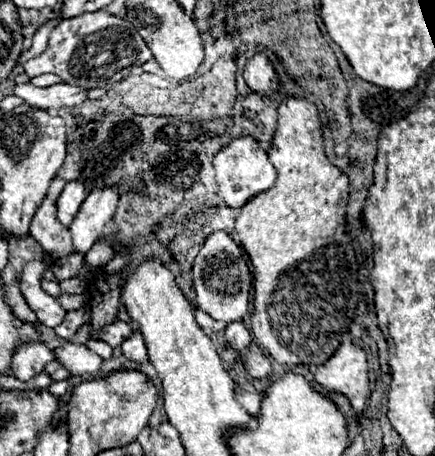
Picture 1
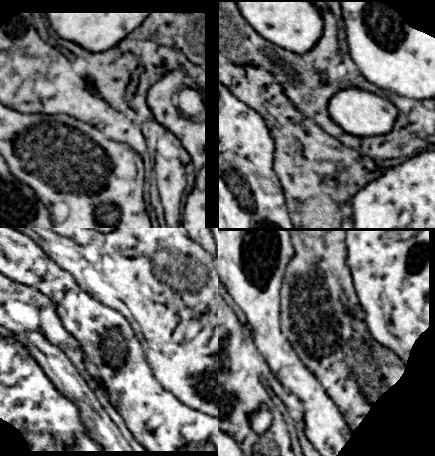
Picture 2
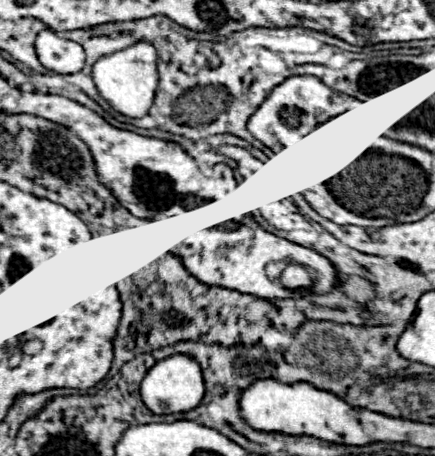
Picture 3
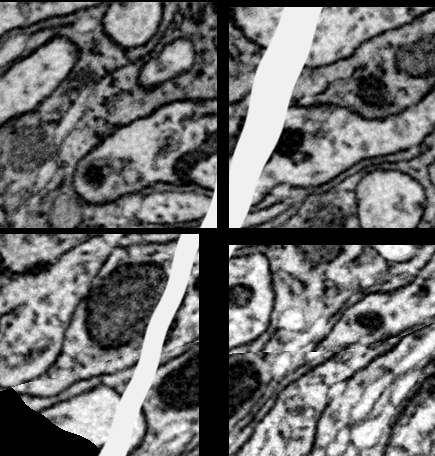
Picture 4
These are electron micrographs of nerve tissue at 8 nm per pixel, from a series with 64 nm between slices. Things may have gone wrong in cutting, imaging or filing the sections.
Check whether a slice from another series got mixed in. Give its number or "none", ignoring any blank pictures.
1

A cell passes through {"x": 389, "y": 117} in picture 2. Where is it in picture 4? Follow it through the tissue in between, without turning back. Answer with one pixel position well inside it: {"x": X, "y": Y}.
{"x": 132, "y": 18}

